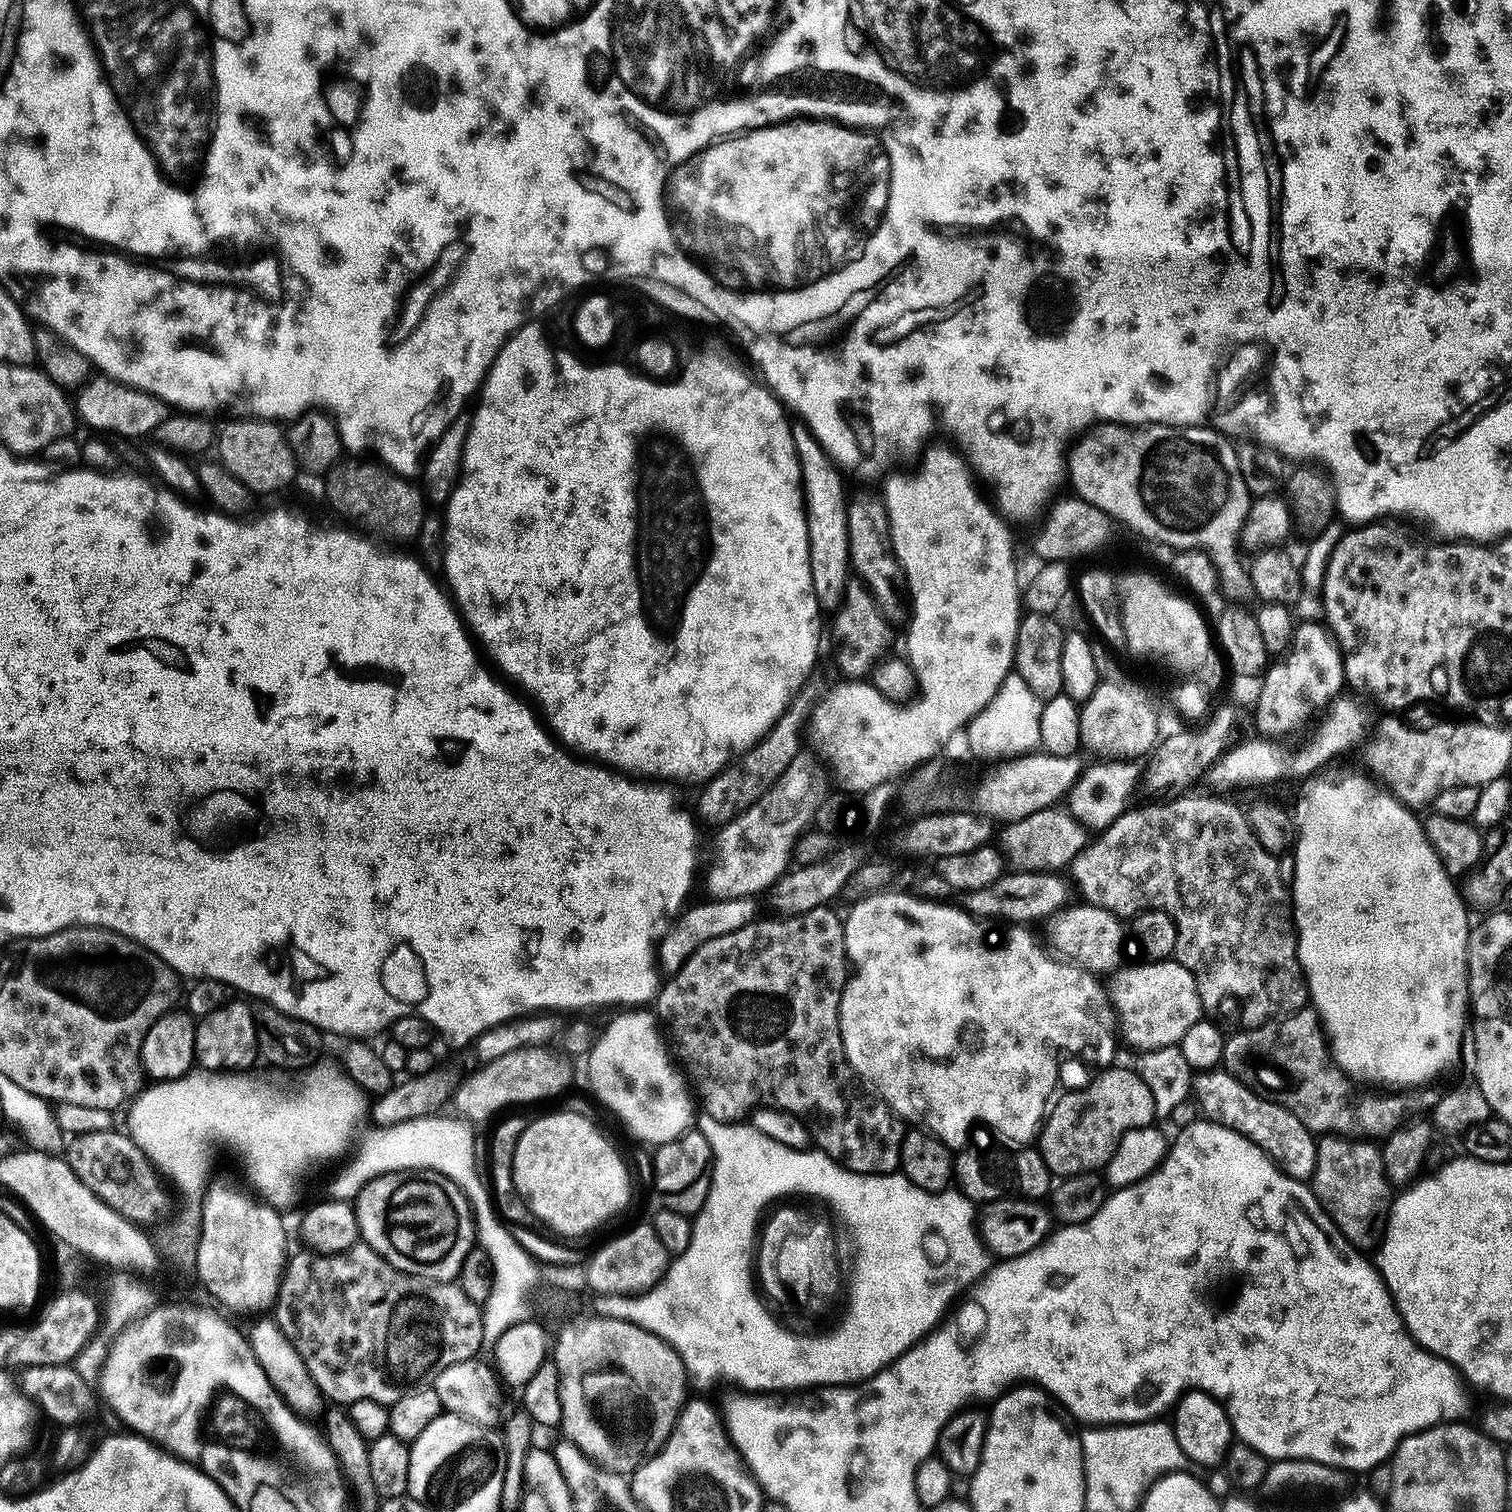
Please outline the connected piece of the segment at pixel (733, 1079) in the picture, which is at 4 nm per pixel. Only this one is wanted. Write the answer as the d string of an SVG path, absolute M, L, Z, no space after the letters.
M821 906L797 916L772 918L776 920L757 919L755 922L742 926L730 934L722 934L718 938L698 946L698 950L694 950L694 954L690 954L688 961L677 972L671 973L665 979L668 980L665 984L663 981L662 987L656 993L654 1012L666 1025L666 1032L670 1040L670 1035L672 1035L673 1041L671 1040L671 1043L674 1045L675 1055L678 1060L678 1055L680 1055L681 1061L679 1060L679 1063L682 1065L695 1095L698 1097L699 1107L700 1104L704 1107L702 1109L703 1115L725 1122L740 1122L749 1113L761 1106L777 1108L783 1112L794 1114L799 1120L804 1121L808 1125L808 1131L812 1133L815 1147L819 1151L825 1152L837 1164L847 1166L851 1172L865 1172L868 1176L887 1176L895 1173L900 1167L900 1155L902 1154L906 1124L883 1100L872 1094L867 1096L866 1093L859 1092L852 1085L854 1073L852 1067L848 1065L848 1059L844 1053L842 1034L840 1033L840 999L850 975L850 961L844 946L844 920L841 917L836 917L830 909L831 907Z

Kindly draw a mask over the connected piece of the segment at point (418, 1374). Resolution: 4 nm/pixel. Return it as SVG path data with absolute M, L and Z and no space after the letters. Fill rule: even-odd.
M357 1242L353 1248L346 1250L345 1252L339 1252L333 1256L322 1256L319 1254L313 1254L308 1250L300 1250L300 1253L291 1257L290 1263L287 1265L284 1273L284 1278L280 1284L280 1294L278 1297L278 1309L284 1316L292 1316L292 1332L290 1328L290 1339L292 1345L298 1350L298 1354L302 1358L302 1362L306 1362L306 1370L310 1370L310 1376L314 1378L314 1382L320 1387L320 1393L324 1396L325 1401L336 1403L336 1406L347 1406L358 1402L359 1400L373 1400L379 1404L387 1404L391 1406L394 1402L398 1402L398 1398L402 1398L406 1394L410 1394L415 1388L427 1388L438 1378L438 1374L442 1374L442 1370L446 1370L446 1366L454 1366L454 1362L466 1362L473 1359L480 1351L480 1343L482 1342L483 1332L483 1314L481 1312L481 1305L466 1296L463 1290L460 1288L459 1283L456 1282L437 1282L435 1280L421 1280L418 1276L408 1276L405 1272L399 1272L394 1266L390 1266L390 1262L386 1262L371 1248L370 1245Z

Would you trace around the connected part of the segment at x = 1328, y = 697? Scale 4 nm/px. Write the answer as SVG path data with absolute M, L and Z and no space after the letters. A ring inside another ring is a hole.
M1297 623L1292 647L1263 673L1262 692L1254 707L1261 737L1280 738L1276 736L1302 731L1312 719L1317 719L1316 712L1323 713L1341 695L1340 688L1345 687L1344 658L1331 631L1320 624Z

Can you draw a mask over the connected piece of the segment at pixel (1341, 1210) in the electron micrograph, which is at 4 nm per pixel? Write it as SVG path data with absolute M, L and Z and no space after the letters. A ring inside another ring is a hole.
M1321 1135L1316 1145L1316 1165L1310 1187L1331 1227L1347 1243L1361 1250L1379 1245L1394 1192L1384 1173L1381 1149L1375 1143L1349 1140L1347 1136Z

